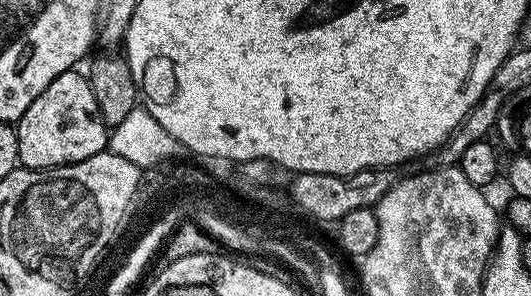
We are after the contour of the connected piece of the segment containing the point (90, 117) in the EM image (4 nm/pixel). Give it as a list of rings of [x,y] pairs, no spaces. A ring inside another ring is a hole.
[[[71,71],[52,79],[48,87],[24,111],[22,118],[16,123],[18,132],[18,160],[27,169],[55,169],[61,165],[80,163],[92,155],[103,152],[108,145],[108,126],[100,115],[100,107],[96,107],[96,95],[92,95],[92,87],[85,76],[78,71]]]

